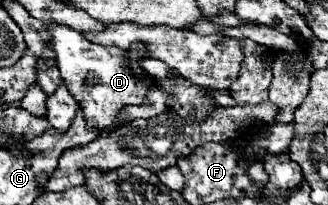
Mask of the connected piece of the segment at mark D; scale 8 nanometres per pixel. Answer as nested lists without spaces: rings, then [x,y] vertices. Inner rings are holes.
[[[46,22],[44,26],[46,26],[46,32],[52,36],[48,46],[56,56],[56,66],[62,74],[62,80],[66,80],[66,86],[72,92],[72,96],[78,100],[78,104],[82,104],[88,126],[100,128],[102,132],[110,132],[110,130],[122,126],[120,118],[118,118],[120,108],[124,108],[126,104],[142,104],[146,90],[154,82],[138,66],[138,58],[142,58],[142,52],[138,52],[138,48],[134,48],[134,52],[128,54],[114,46],[92,44],[80,32],[76,32],[72,28],[64,28],[62,24],[56,24],[56,22]],[[88,76],[92,76],[96,80],[94,86],[84,84],[84,80]]]

